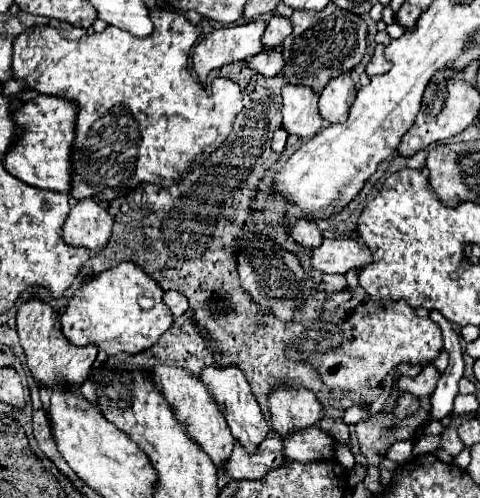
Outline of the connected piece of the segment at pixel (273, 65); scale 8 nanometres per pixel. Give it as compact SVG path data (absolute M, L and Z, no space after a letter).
M263 49L259 55L249 59L249 67L265 77L273 77L283 69L281 49Z

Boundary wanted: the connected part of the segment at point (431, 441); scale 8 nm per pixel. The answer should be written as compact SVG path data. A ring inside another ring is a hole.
M427 435L425 437L420 437L417 442L414 443L412 454L414 457L423 455L425 453L432 453L439 444L441 435Z

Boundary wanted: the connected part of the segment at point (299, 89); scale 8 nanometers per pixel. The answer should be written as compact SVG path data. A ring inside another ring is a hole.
M285 83L285 87L283 87L283 127L293 135L311 139L323 127L323 117L319 113L317 103L319 103L319 95L315 91L311 91L309 87Z

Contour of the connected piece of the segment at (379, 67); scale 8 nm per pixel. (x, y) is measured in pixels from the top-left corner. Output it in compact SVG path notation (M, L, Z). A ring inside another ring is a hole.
M377 45L377 49L375 49L375 53L373 53L373 57L371 57L371 61L367 63L367 75L379 75L379 73L385 73L389 67L391 67L391 63L385 59L385 55L383 55L383 51L385 51L385 45Z

